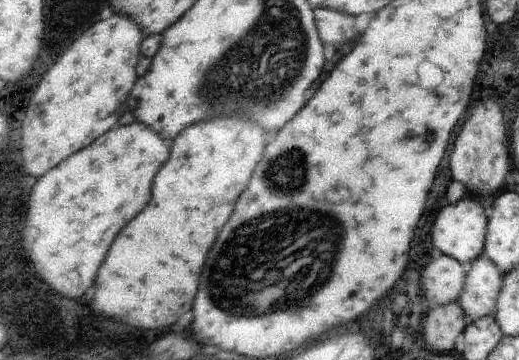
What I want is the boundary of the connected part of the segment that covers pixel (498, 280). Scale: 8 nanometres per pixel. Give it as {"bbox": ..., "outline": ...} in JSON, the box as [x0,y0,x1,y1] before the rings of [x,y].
{"bbox":[455,254,503,322],"outline":[[[481,254],[473,263],[462,264],[466,278],[463,291],[455,303],[472,322],[493,317],[496,301],[502,288],[503,274]]]}

